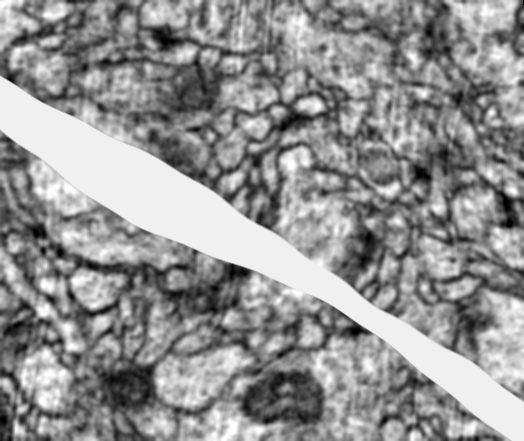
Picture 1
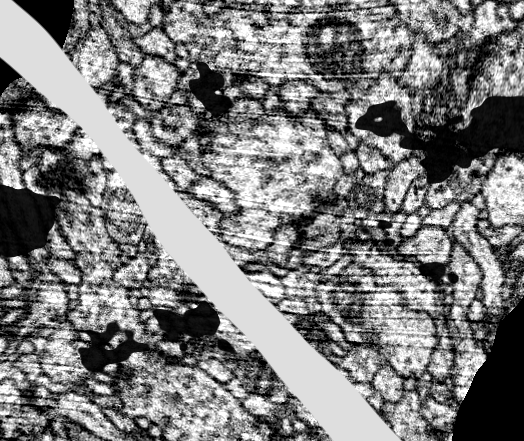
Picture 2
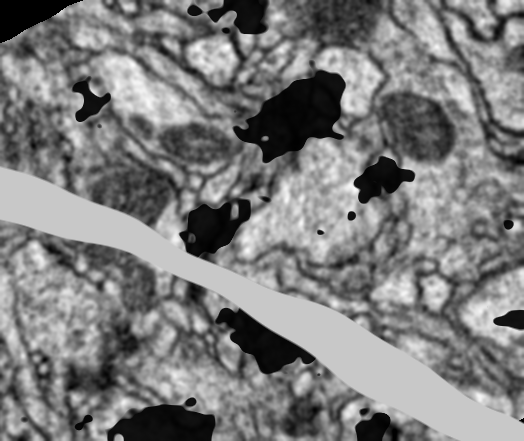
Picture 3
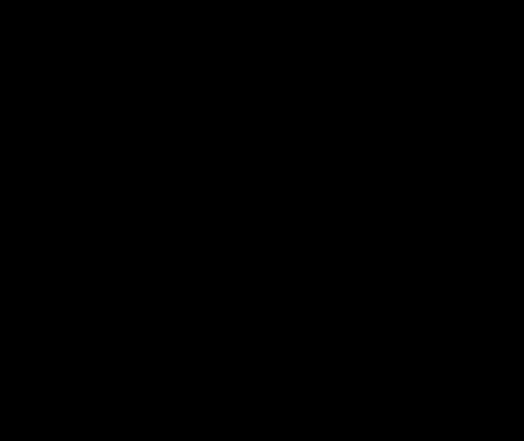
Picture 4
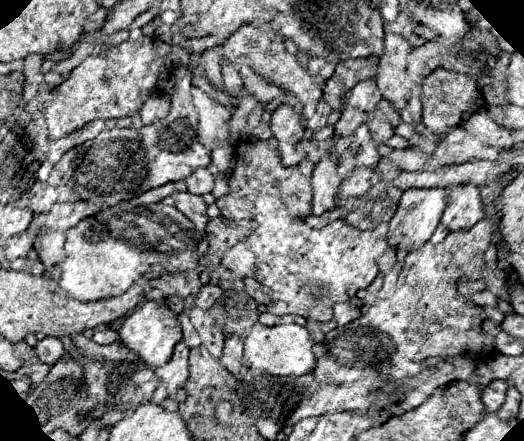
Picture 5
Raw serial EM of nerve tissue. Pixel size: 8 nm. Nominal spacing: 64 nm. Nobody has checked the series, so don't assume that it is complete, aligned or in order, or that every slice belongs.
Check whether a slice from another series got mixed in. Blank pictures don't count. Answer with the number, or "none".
none

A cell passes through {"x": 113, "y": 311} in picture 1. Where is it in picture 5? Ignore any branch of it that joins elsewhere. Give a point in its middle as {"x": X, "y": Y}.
{"x": 174, "y": 376}

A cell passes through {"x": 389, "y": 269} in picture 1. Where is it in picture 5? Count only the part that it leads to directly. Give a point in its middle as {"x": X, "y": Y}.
{"x": 387, "y": 262}

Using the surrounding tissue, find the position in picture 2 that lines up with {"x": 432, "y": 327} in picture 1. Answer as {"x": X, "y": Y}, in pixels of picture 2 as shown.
{"x": 191, "y": 24}

